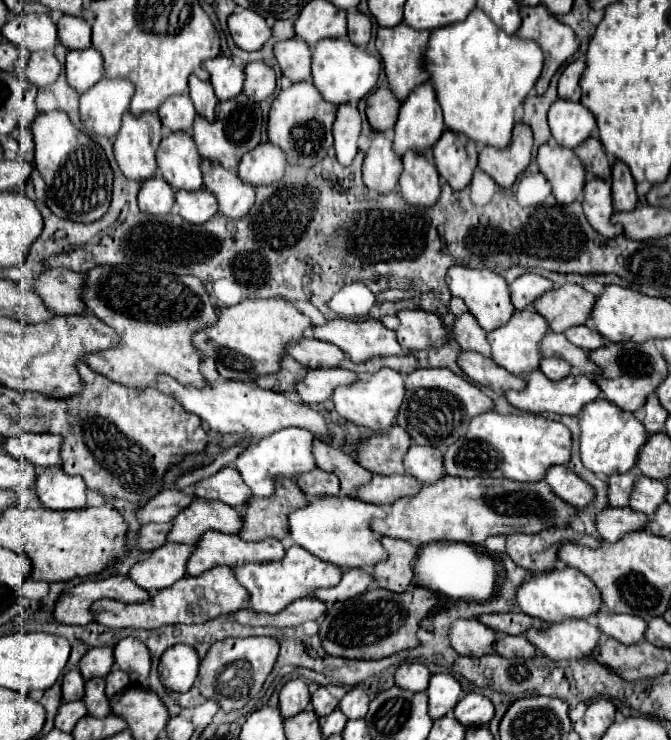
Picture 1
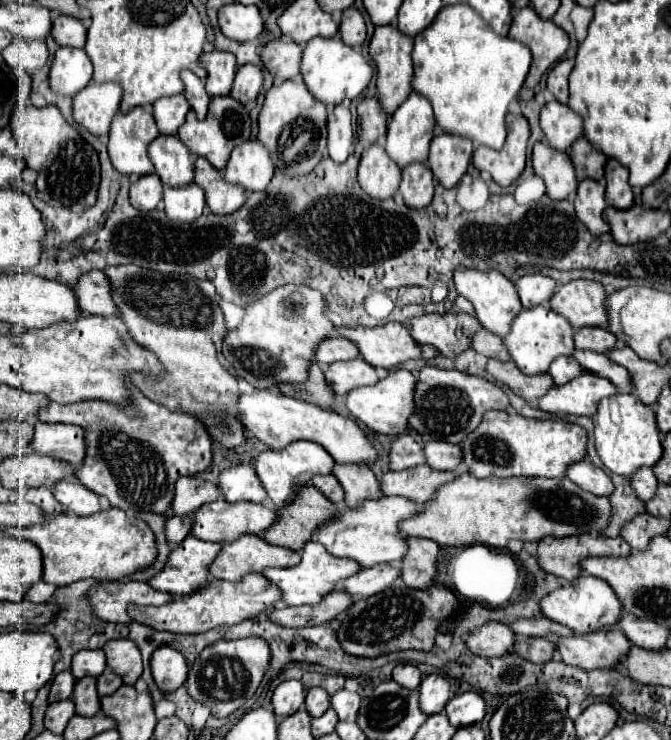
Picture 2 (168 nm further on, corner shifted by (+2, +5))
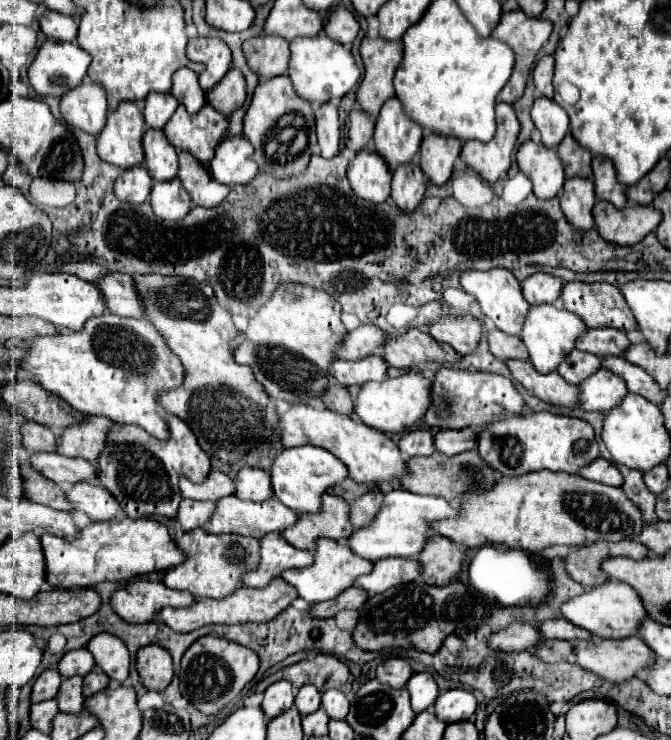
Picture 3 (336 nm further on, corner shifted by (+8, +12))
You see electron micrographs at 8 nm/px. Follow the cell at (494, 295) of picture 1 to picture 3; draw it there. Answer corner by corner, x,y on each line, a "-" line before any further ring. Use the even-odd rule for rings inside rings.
492,268
486,272
470,270
470,272
462,274
460,286
478,298
482,312
496,324
498,330
502,330
506,334
516,334
516,336
522,332
522,324
524,324
524,318
530,310
530,304
524,300
522,286
510,270
504,270
504,268

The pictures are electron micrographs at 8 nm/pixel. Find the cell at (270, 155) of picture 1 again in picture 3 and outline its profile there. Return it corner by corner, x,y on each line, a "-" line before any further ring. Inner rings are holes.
226,136
210,160
210,174
214,180
226,186
248,184
258,174
256,162
252,160
252,144
244,136

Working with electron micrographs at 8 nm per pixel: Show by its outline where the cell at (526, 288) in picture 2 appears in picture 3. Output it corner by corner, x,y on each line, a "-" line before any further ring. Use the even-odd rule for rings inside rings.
536,272
522,282
522,292
532,306
554,304
562,294
562,286
564,282
560,278
554,278
544,272

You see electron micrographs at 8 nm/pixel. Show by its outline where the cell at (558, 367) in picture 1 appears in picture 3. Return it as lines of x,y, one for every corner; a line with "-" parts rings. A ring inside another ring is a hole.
572,350
564,358
564,362
558,366
558,374
568,384
574,384
574,386
584,382
586,378
590,378
598,370
600,370
600,358
592,356
588,352
580,352
580,350

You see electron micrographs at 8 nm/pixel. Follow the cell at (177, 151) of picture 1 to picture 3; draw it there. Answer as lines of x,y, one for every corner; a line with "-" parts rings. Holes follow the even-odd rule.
148,128
142,140
148,172
154,180
174,180
178,176
178,150
166,140
164,132

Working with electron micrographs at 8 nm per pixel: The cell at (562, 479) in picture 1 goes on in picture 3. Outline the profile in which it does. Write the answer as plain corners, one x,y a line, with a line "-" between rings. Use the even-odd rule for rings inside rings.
598,458
590,466
582,468
580,476
588,478
588,480
594,480
594,482
610,484
610,486
622,486
624,484
624,478
622,478
618,466
608,462
608,460
604,460
604,458

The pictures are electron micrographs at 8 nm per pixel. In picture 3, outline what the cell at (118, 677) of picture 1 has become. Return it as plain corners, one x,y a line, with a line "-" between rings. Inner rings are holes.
94,668
86,678
84,678
84,696
92,696
100,690
104,690
108,686
108,676
104,676
104,672
100,672
100,668

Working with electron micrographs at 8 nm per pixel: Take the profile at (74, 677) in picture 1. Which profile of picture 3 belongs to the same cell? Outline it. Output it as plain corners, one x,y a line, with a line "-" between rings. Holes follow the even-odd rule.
44,670
32,686
30,700
36,704
36,702
44,702
44,700
54,698
58,694
60,682
62,682
62,676
58,670

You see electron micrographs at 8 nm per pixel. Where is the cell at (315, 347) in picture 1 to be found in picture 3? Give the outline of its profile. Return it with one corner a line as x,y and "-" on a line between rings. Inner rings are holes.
364,324
364,326
346,334
344,344
338,352
338,358
360,360
360,358
366,358
372,354
380,354
386,338
388,338
388,334
384,330
380,330
378,326

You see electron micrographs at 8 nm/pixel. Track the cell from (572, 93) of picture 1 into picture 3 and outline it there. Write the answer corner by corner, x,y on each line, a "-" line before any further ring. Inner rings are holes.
544,56
540,58
540,62
536,64
534,68
534,86
536,90
546,96
546,98
552,98
554,94
554,88
552,88
552,76
554,76
554,58
552,56

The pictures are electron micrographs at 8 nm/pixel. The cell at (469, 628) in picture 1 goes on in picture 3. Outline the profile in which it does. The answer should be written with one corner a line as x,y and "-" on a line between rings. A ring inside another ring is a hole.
516,622
516,624
510,624
508,628
496,632
496,636
492,636
488,642
496,650
526,652
526,650
532,650
532,648
536,650
540,640
542,640
542,634
534,624

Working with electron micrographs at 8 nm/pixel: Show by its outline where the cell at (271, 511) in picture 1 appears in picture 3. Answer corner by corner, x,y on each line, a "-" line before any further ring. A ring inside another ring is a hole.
324,494
324,508
320,514
300,514
292,528
286,528
284,538
302,550
316,550
318,538
346,540
352,536
350,524
350,504
338,496

